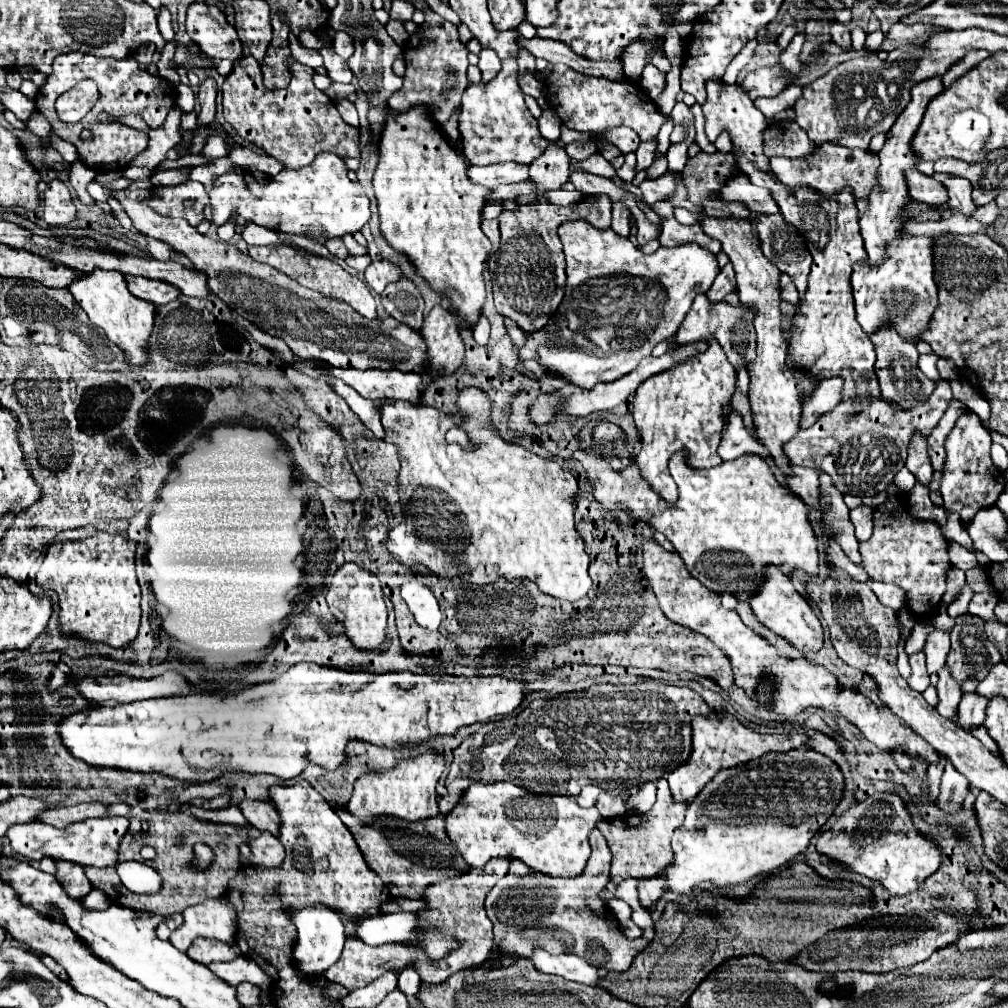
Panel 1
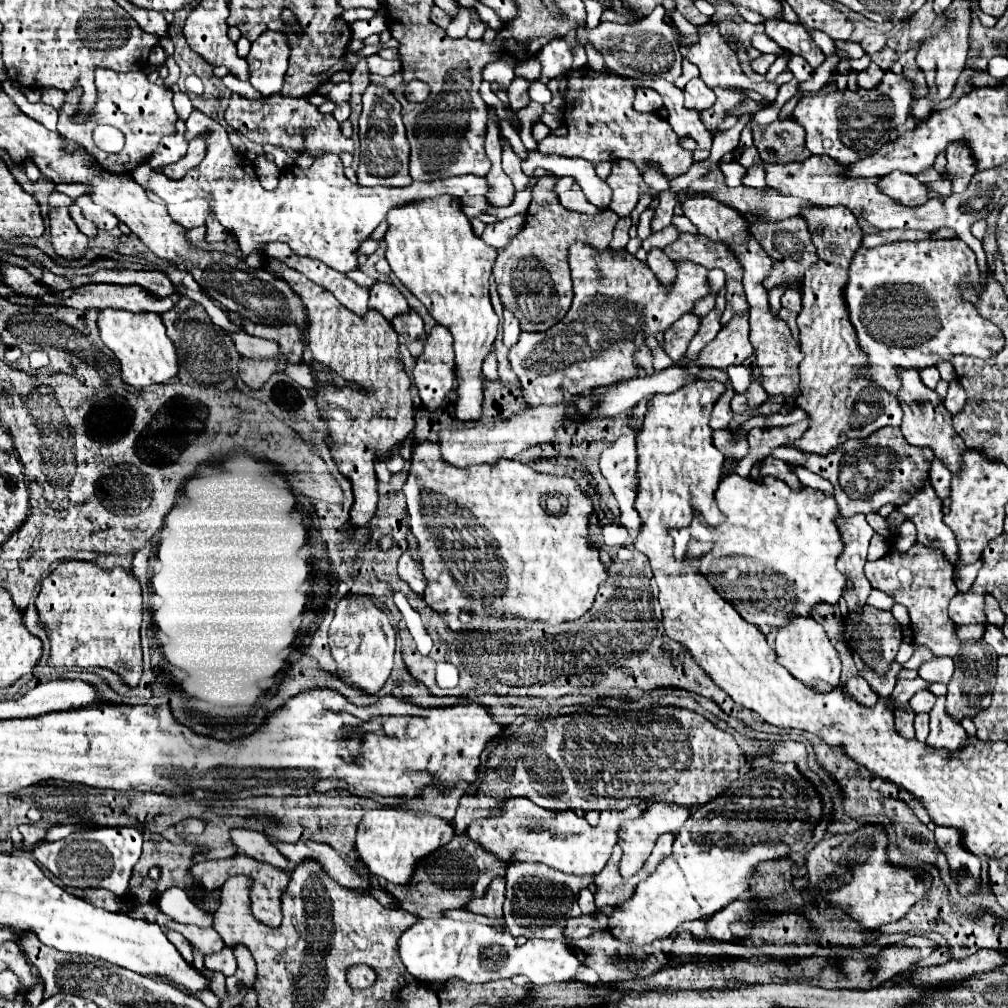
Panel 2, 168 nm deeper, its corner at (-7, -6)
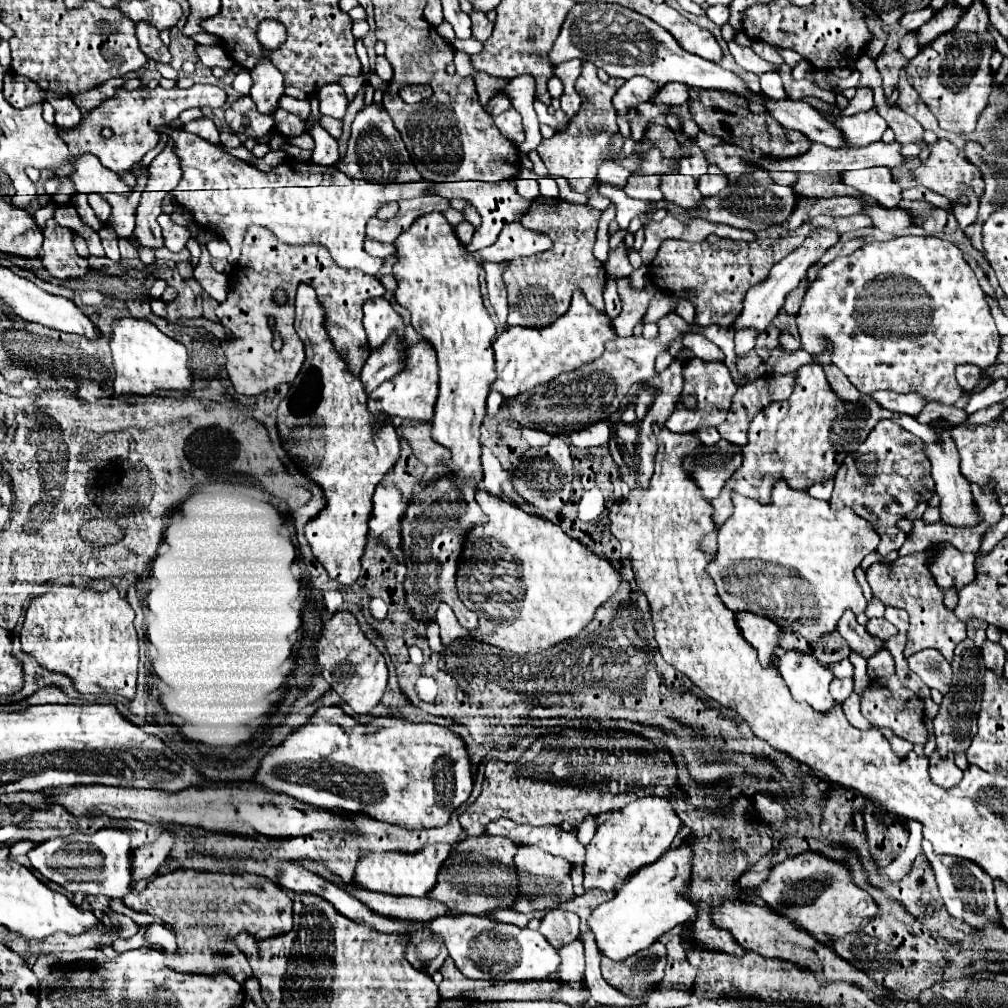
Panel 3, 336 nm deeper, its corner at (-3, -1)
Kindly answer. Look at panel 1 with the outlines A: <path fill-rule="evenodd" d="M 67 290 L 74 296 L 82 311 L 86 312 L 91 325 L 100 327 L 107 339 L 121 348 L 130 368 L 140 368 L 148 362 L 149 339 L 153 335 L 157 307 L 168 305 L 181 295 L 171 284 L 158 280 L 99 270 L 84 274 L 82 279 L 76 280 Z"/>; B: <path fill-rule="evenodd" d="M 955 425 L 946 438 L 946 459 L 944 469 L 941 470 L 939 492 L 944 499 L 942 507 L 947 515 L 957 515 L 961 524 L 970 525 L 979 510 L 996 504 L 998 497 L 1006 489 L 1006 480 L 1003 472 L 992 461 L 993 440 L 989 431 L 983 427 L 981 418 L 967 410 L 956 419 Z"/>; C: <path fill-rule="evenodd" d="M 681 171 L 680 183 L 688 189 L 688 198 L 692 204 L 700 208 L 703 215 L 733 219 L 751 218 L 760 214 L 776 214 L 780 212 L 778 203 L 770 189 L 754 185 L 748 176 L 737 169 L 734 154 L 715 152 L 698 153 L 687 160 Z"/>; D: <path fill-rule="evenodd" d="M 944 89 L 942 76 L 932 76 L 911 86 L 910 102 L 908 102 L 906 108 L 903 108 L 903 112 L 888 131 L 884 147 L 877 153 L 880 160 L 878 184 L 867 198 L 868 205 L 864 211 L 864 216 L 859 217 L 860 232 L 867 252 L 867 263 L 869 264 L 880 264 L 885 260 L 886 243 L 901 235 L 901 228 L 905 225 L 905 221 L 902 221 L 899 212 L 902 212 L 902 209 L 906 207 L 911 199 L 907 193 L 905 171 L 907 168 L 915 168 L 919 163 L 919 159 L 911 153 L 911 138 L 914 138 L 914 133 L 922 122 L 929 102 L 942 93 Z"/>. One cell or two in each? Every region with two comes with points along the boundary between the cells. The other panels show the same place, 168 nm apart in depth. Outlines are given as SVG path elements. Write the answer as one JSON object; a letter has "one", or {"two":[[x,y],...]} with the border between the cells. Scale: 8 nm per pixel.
{"A":{"two":[[123,275],[122,278],[132,295],[139,299],[146,299],[156,307]]},"B":"one","C":{"two":[[738,170],[725,181],[714,193],[714,196],[722,201],[740,202],[752,215]]},"D":"one"}

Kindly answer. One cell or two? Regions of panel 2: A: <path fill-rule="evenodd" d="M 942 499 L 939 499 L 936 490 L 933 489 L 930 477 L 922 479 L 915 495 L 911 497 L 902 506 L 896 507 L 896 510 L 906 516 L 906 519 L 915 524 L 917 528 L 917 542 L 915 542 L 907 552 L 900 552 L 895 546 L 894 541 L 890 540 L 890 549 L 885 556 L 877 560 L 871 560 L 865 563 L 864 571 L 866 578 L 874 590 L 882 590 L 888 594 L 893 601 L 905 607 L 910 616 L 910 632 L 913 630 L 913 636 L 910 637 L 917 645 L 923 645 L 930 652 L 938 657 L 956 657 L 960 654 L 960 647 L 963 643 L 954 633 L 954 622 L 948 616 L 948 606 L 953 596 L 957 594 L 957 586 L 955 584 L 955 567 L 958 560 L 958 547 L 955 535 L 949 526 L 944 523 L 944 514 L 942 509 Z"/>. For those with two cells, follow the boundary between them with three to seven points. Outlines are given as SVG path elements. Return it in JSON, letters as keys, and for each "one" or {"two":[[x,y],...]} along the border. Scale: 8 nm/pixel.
{"A":{"two":[[917,541],[936,546],[948,559],[955,563]]}}

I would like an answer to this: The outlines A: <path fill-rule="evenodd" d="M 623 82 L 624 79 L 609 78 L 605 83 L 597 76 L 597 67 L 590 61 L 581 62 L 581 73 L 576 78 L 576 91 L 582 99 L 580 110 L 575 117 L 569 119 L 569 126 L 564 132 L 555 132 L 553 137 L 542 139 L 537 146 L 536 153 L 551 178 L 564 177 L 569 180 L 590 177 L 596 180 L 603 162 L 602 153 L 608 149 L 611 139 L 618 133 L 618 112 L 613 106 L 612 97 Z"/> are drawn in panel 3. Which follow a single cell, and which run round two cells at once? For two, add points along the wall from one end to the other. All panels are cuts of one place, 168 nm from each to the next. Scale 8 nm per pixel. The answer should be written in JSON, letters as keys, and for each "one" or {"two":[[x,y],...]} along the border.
{"A":"one"}

